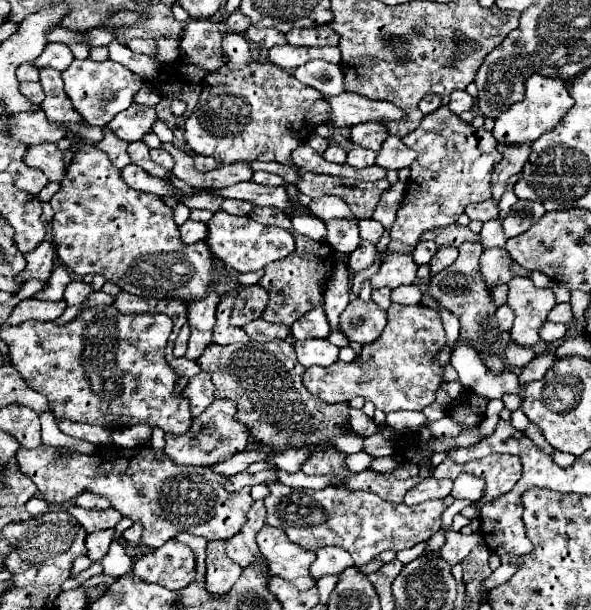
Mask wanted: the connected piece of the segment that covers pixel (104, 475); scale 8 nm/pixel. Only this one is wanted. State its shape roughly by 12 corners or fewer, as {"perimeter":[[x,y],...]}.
{"perimeter":[[149,441],[77,453],[19,449],[47,503],[103,495],[143,525],[141,543],[179,533],[229,539],[249,487],[179,467]]}

